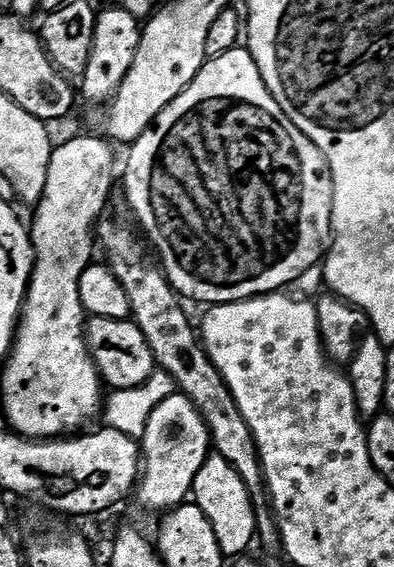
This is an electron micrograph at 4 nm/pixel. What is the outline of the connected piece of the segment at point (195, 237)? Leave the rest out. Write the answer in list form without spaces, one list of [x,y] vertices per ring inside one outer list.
[[[236,46],[233,50],[229,50],[220,56],[213,56],[204,64],[202,70],[197,74],[197,78],[193,78],[193,82],[189,82],[189,86],[181,94],[177,94],[177,98],[173,98],[173,102],[169,102],[169,106],[165,106],[165,110],[161,110],[161,114],[157,114],[157,118],[152,122],[151,128],[145,130],[145,134],[141,134],[141,138],[137,138],[134,144],[130,145],[127,156],[127,173],[122,173],[121,188],[127,191],[127,202],[135,211],[135,216],[139,219],[139,224],[145,231],[151,232],[151,240],[155,243],[155,248],[159,251],[161,267],[167,277],[167,281],[171,283],[171,287],[179,293],[180,297],[187,298],[192,296],[197,303],[202,306],[214,306],[217,304],[232,304],[238,300],[251,300],[255,296],[268,296],[271,292],[277,292],[286,289],[288,286],[294,285],[297,278],[301,278],[301,274],[305,274],[305,270],[309,270],[309,266],[320,263],[324,259],[325,253],[328,251],[331,242],[331,215],[333,214],[333,182],[331,181],[331,171],[327,165],[327,160],[321,154],[321,150],[317,150],[317,146],[306,136],[301,134],[301,130],[297,130],[297,126],[293,126],[293,122],[289,122],[289,118],[285,114],[285,110],[281,110],[281,106],[277,106],[277,98],[273,98],[273,94],[269,94],[269,90],[265,86],[265,82],[261,78],[261,70],[257,70],[257,62],[253,62],[251,53],[246,47]]]

